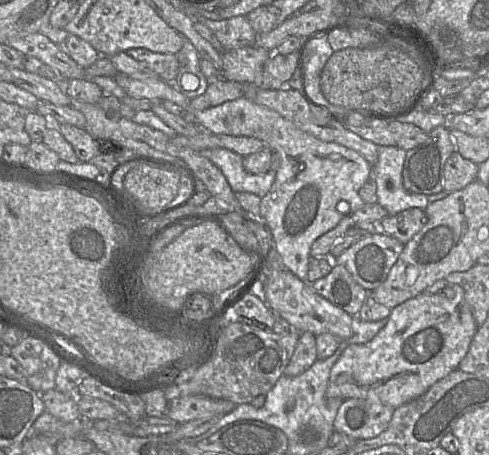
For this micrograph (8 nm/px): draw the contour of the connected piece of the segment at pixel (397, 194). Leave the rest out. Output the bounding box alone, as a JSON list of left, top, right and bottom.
[370,146,451,215]

